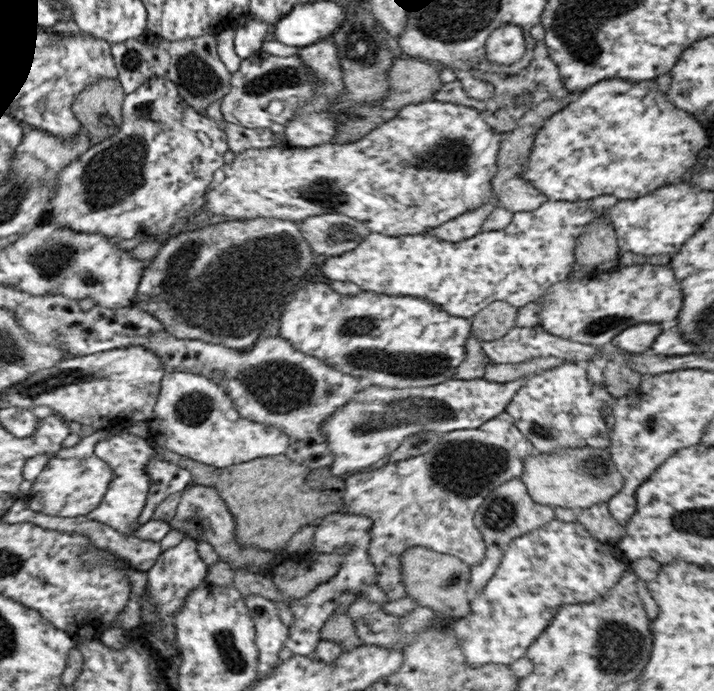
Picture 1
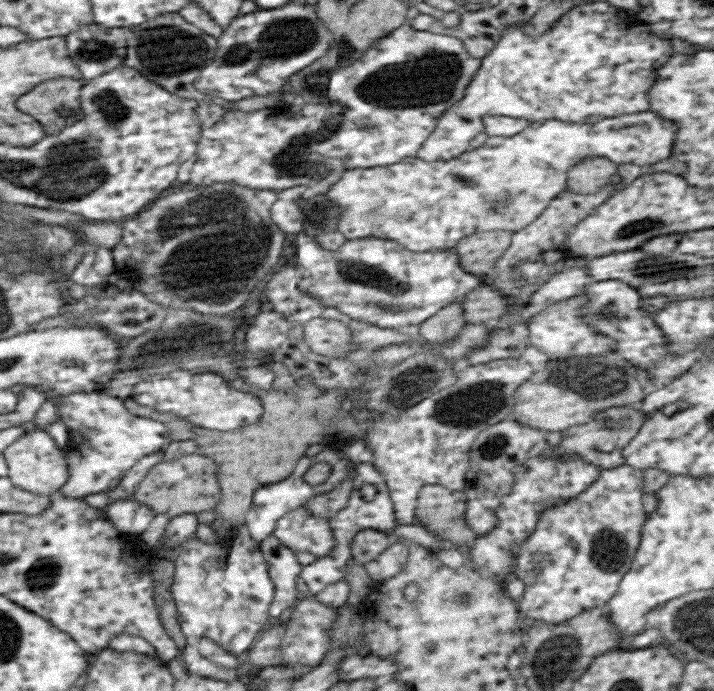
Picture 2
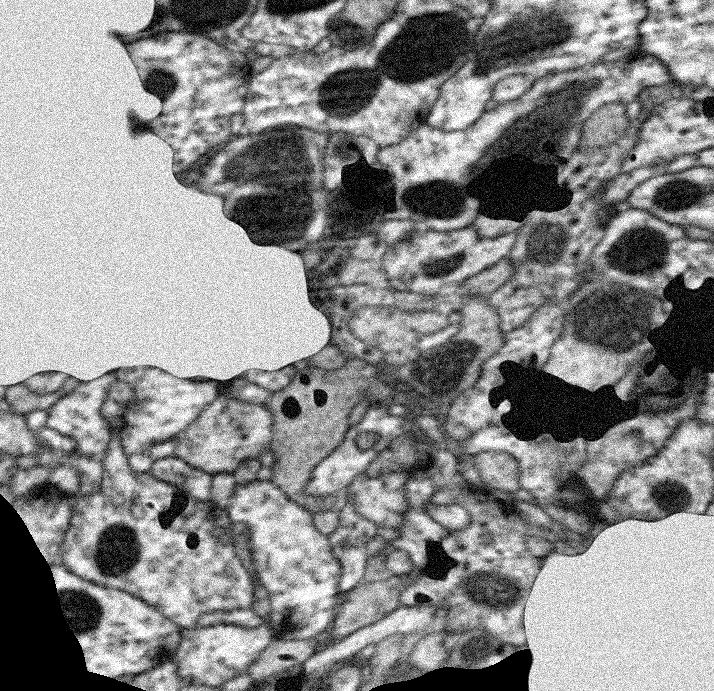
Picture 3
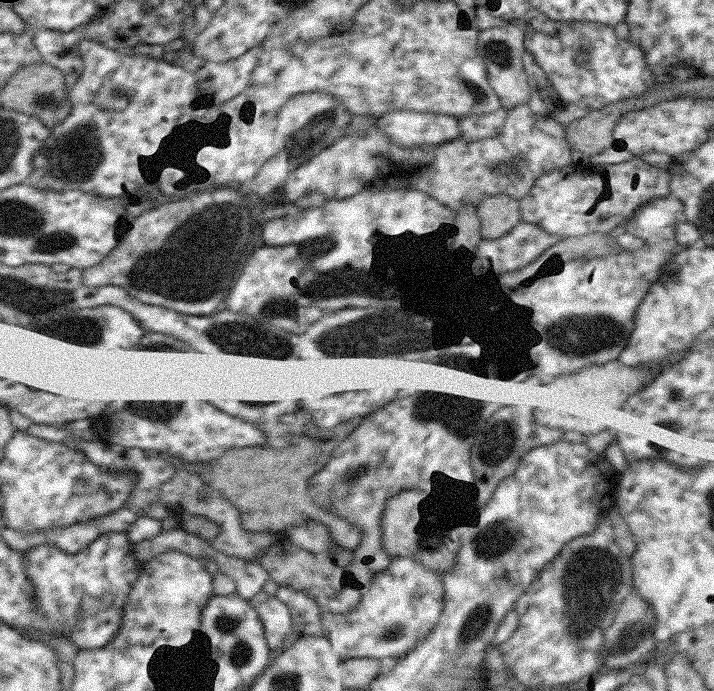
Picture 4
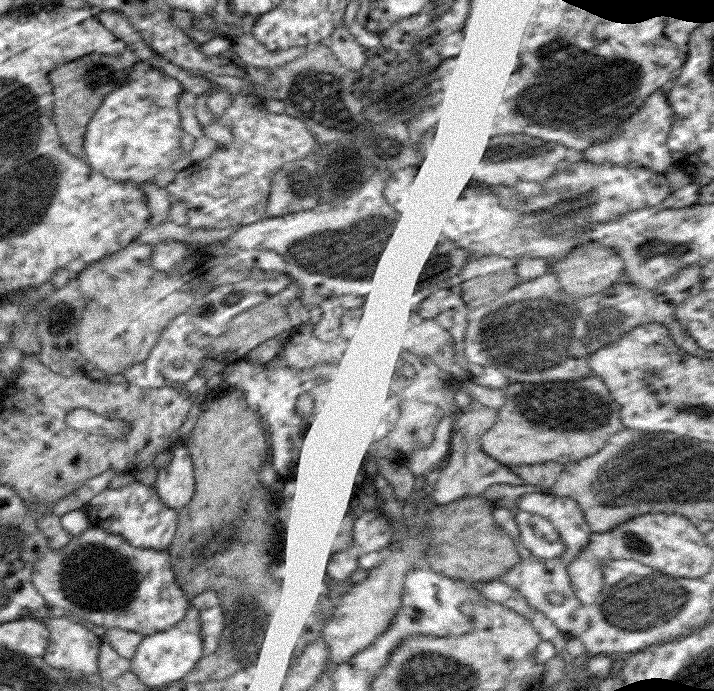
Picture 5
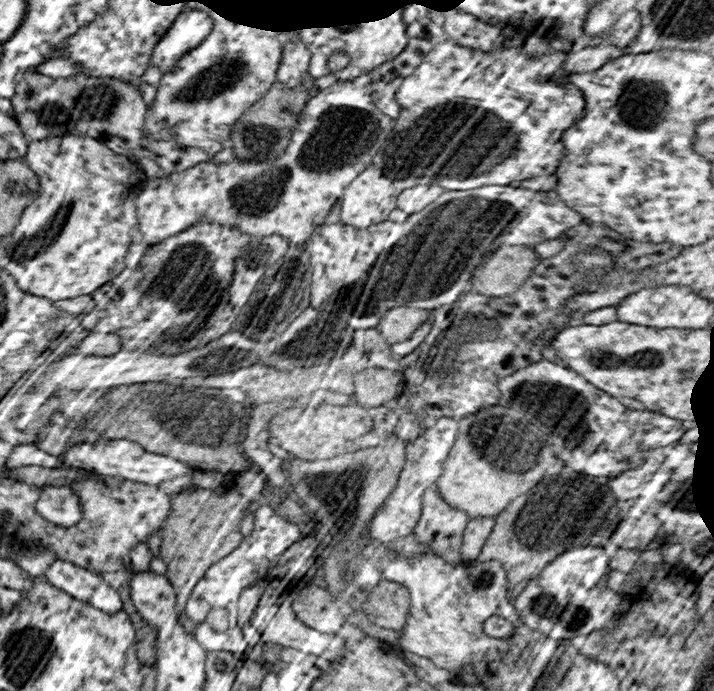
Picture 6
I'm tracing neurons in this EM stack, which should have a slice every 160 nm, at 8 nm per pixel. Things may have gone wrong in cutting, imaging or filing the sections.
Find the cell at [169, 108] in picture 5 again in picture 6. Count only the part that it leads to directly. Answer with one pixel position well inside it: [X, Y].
[75, 241]

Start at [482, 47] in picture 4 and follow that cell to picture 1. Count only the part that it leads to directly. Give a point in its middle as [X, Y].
[514, 195]

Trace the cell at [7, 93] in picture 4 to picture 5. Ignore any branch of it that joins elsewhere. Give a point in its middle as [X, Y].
[79, 85]

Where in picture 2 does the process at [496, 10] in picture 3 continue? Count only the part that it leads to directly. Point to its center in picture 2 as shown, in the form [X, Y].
[598, 59]

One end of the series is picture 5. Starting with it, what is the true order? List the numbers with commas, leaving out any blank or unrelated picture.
5, 6, 3, 2, 1, 4

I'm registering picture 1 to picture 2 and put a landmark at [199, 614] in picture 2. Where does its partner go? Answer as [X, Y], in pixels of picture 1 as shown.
[195, 638]

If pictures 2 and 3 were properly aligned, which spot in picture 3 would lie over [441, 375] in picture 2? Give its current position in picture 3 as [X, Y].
[479, 343]

